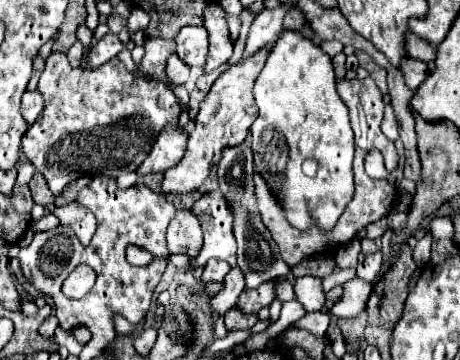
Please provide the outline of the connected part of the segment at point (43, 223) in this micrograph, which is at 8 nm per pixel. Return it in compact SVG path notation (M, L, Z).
M48 215L48 217L42 217L38 221L34 221L30 225L30 229L36 233L36 231L48 231L48 229L54 229L56 225L60 225L60 221L54 217L54 215Z

